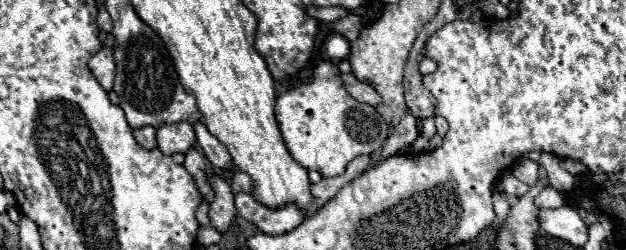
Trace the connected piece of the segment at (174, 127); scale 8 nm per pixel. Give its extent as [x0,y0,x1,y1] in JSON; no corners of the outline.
[157,122,195,154]

